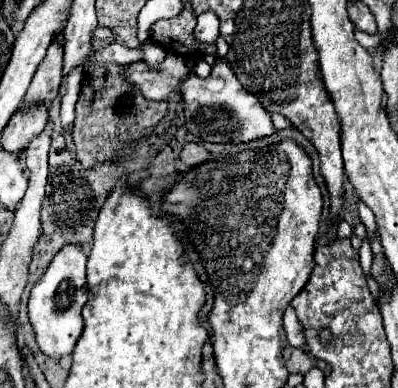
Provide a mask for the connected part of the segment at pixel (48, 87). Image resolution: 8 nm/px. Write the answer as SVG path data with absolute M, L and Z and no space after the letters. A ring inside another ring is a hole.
M60 42L50 44L50 48L44 56L44 62L40 62L40 66L32 78L32 84L28 88L24 102L50 104L58 96L58 86L62 80L62 50L64 50L64 46Z

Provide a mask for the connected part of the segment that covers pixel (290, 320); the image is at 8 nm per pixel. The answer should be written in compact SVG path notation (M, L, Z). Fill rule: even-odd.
M288 306L288 308L286 308L286 314L284 314L284 330L286 330L286 336L288 336L288 344L290 344L290 346L294 346L294 348L298 348L298 350L304 350L310 358L314 358L314 356L310 354L310 350L306 348L306 342L304 342L306 336L302 334L304 328L302 328L302 324L298 322L296 312L294 312L292 306Z

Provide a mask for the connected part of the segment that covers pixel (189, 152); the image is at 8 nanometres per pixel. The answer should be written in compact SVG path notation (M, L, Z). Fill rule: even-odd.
M190 142L190 144L186 144L186 146L182 148L180 158L182 158L182 162L184 162L186 166L194 168L194 166L200 166L200 164L204 164L206 160L210 160L210 152L208 152L204 146Z

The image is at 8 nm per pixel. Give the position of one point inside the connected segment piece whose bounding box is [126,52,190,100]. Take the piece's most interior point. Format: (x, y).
(156, 84)

